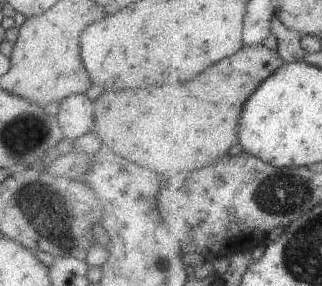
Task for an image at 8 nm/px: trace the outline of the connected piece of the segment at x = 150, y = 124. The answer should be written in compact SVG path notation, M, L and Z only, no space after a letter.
M246 45L238 54L214 64L184 86L104 92L94 100L92 132L102 146L120 156L124 156L122 144L126 138L126 160L152 172L198 170L239 144L238 122L250 94L284 64L277 50Z

